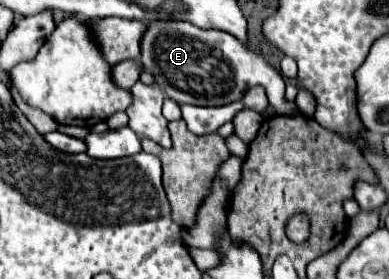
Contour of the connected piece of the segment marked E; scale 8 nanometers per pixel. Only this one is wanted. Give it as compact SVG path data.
M152 20L142 34L140 62L166 96L178 104L222 106L228 104L228 82L260 82L278 114L288 112L280 72L276 72L264 56L248 50L228 32L202 30L182 20Z

